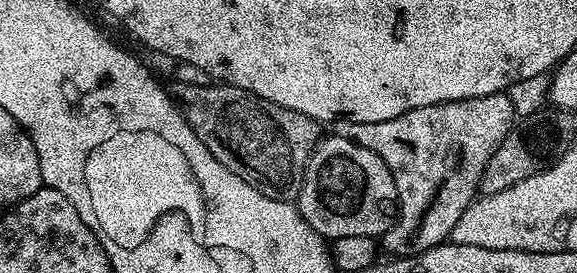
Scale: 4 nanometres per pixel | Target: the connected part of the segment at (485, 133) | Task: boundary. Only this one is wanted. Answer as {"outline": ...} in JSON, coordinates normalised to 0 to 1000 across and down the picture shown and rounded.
{"outline":[[[851,341],[844,355],[733,385],[692,429],[678,429],[678,443],[603,454],[603,505],[629,546],[643,546],[643,560],[655,568],[685,663],[692,747],[688,813],[664,864],[666,916],[669,905],[676,938],[714,941],[749,905],[759,905],[783,864],[789,810],[795,810],[795,795],[802,795],[806,769],[828,725],[837,619],[844,619],[844,590],[851,590],[851,560],[865,546],[872,502],[891,476],[889,443],[893,418],[880,352],[875,341]]]}

